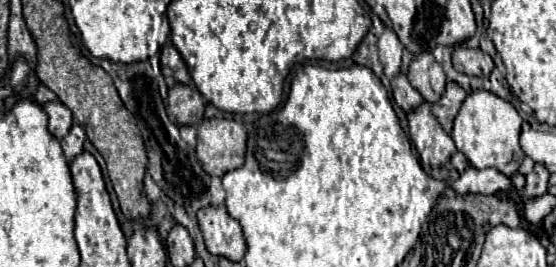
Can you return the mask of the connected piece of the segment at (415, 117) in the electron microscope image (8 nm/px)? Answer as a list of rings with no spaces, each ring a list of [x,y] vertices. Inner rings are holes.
[[[423,103],[419,109],[407,115],[409,119],[409,135],[423,163],[433,169],[445,165],[449,157],[457,151],[453,139],[441,129],[437,119],[431,115],[429,105]]]

